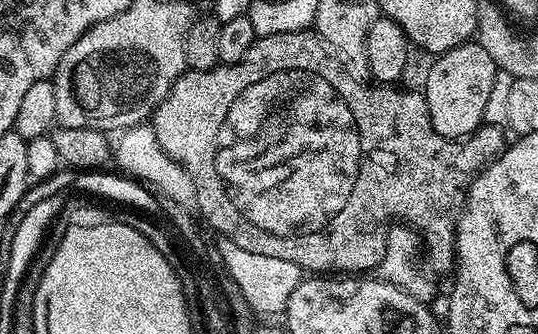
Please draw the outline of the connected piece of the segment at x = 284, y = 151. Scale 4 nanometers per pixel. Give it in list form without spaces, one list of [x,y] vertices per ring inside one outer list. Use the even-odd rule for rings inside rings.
[[[288,30],[272,31],[276,32],[270,33],[269,36],[261,35],[255,39],[250,48],[246,50],[245,56],[237,64],[221,63],[205,72],[185,71],[184,75],[179,76],[174,82],[168,97],[161,104],[156,105],[156,111],[150,117],[150,123],[156,129],[156,137],[162,150],[166,150],[166,154],[176,157],[184,165],[190,178],[194,178],[196,207],[199,215],[204,215],[205,222],[216,231],[216,234],[230,239],[231,242],[236,242],[244,250],[253,254],[264,254],[269,258],[282,258],[283,261],[294,262],[308,274],[368,274],[371,273],[368,272],[371,268],[372,271],[379,269],[380,263],[384,261],[386,233],[390,225],[399,221],[396,219],[400,215],[404,215],[409,220],[405,221],[422,237],[422,252],[425,257],[428,255],[429,265],[427,264],[427,267],[433,273],[451,273],[456,267],[454,220],[451,215],[449,217],[444,216],[441,220],[435,220],[435,208],[450,207],[452,199],[456,196],[456,188],[452,184],[446,185],[445,188],[435,188],[436,179],[440,176],[440,168],[444,168],[445,174],[450,179],[457,180],[461,186],[471,184],[472,177],[478,175],[481,168],[487,168],[493,160],[504,153],[506,147],[505,129],[503,127],[500,129],[500,126],[492,124],[481,125],[474,134],[475,139],[480,139],[480,144],[474,145],[473,148],[464,149],[465,145],[459,140],[441,139],[436,142],[440,144],[432,144],[432,140],[435,141],[437,135],[432,129],[423,91],[395,92],[394,89],[396,88],[392,86],[367,88],[369,86],[367,83],[352,80],[344,73],[343,68],[333,60],[329,49],[325,48],[315,35],[309,34],[307,36],[304,32],[284,32]],[[356,108],[376,108],[376,112],[372,112],[372,116],[376,116],[376,132],[360,132],[360,136],[364,136],[364,140],[360,140],[360,148],[376,148],[376,144],[388,144],[388,148],[392,148],[392,144],[396,144],[396,161],[400,163],[400,171],[396,172],[396,180],[356,180],[356,192],[352,192],[352,200],[348,200],[348,208],[336,209],[336,212],[340,212],[340,216],[336,216],[336,212],[332,212],[332,196],[336,196],[336,192],[332,192],[332,180],[336,180],[336,160],[332,160],[332,164],[328,164],[328,148],[340,148],[340,144],[344,144],[344,140],[356,140],[356,136],[352,136],[352,124],[348,124],[348,120],[360,120],[360,116],[356,116]],[[411,199],[420,199],[420,208],[424,212],[416,212]]]

